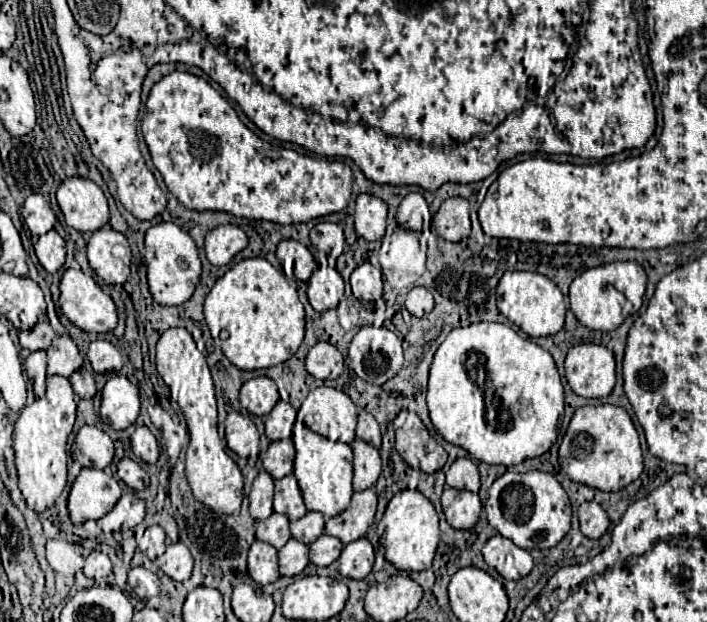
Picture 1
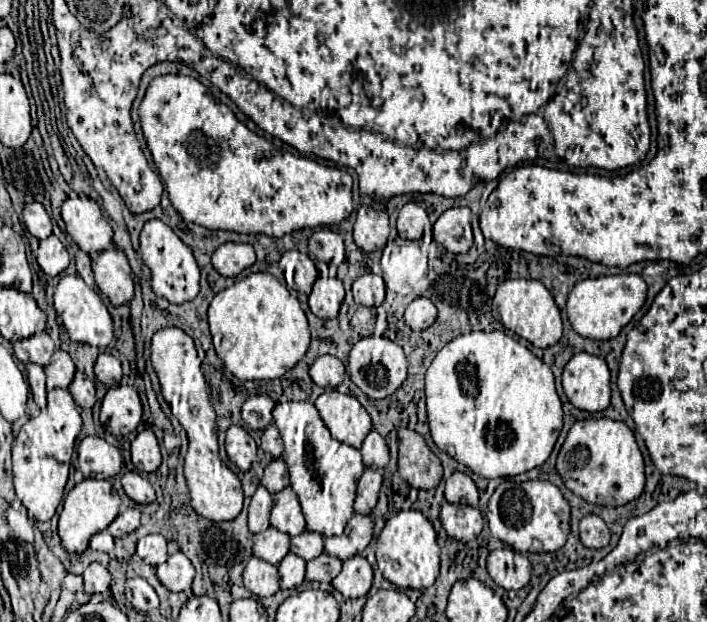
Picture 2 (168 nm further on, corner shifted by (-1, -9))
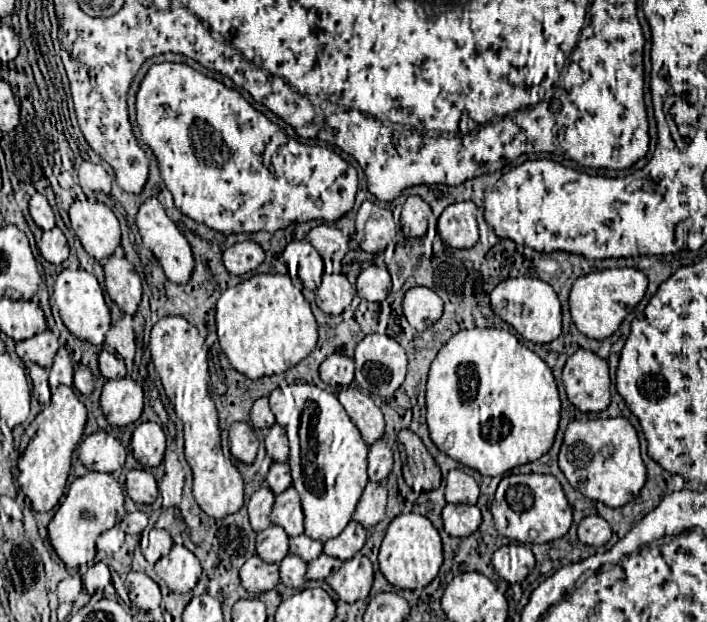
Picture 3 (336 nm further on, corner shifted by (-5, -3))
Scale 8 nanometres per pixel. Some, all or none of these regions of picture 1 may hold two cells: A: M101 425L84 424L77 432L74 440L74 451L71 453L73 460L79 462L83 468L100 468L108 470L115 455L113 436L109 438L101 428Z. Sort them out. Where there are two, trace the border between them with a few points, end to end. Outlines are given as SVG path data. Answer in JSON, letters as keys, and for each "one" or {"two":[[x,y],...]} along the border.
{"A":"one"}

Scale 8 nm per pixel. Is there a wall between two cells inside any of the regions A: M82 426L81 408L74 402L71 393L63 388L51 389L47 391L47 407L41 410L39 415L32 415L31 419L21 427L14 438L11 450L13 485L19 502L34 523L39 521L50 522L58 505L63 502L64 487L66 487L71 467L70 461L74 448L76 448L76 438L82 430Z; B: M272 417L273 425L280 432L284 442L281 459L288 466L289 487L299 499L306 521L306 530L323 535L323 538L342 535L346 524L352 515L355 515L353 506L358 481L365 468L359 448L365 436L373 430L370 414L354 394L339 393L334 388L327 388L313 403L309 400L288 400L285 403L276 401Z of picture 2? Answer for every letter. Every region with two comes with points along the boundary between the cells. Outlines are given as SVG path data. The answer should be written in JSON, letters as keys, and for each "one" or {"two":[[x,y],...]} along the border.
{"A":"one","B":{"two":[[313,402],[330,434],[334,438],[358,449]]}}

